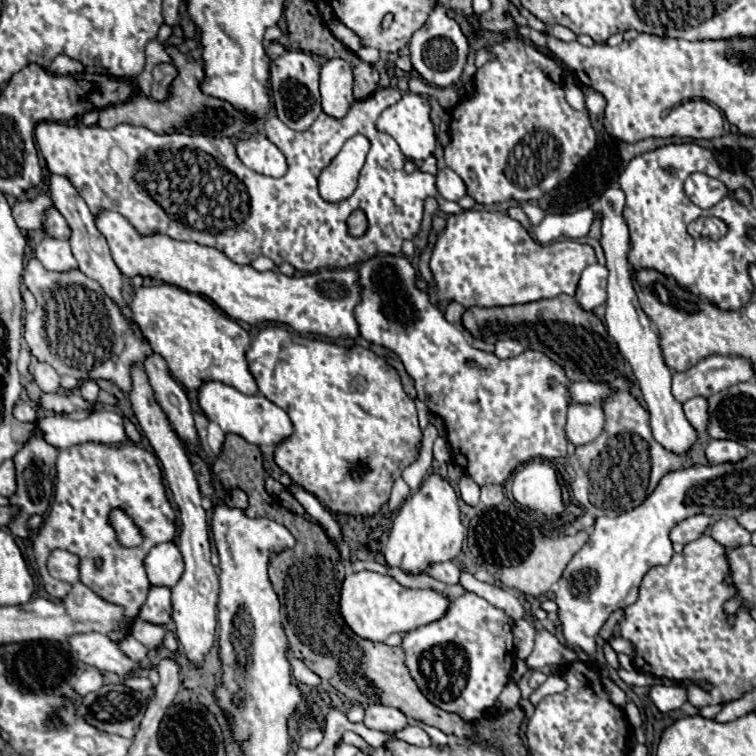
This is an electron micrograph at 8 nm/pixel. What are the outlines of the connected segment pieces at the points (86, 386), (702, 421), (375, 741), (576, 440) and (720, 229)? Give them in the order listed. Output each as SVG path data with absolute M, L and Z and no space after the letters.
M85 380L85 382L81 382L79 394L81 394L83 398L87 398L87 400L97 400L97 394L99 394L97 382L95 382L95 380Z
M691 398L683 404L683 412L689 424L697 430L697 434L705 434L709 428L709 410L705 398Z
M349 724L349 730L353 730L353 732L357 732L359 736L363 736L371 746L375 746L375 748L381 748L383 746L383 742L387 740L387 734L383 734L383 732L375 732L375 730L369 730L369 728L365 728L363 724Z
M573 404L567 412L567 438L575 446L589 444L599 436L605 424L605 414L601 406L593 404Z
M707 216L707 218L699 218L697 222L697 228L701 230L703 226L705 226L705 230L709 232L709 236L711 238L721 238L721 236L725 236L727 234L727 224L723 222L723 220L719 220L719 218L715 218L715 216Z

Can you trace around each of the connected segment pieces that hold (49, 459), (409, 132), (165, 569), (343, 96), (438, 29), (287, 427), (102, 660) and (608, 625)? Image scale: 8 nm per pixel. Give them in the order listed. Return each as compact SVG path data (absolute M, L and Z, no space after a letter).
M37 434L31 436L31 440L27 440L27 444L13 458L15 468L17 468L17 492L9 500L11 504L21 508L21 514L15 518L15 522L9 524L9 530L19 538L31 538L29 518L33 514L45 514L45 510L49 508L49 502L53 496L53 480L55 480L55 458L57 458L57 450L49 446Z
M405 92L399 102L395 102L393 106L383 110L383 114L377 120L377 128L381 132L387 132L389 136L393 136L395 142L399 144L401 152L407 158L411 158L413 162L419 162L419 160L425 160L427 156L431 156L435 146L437 146L437 142L435 142L435 128L433 128L429 112L431 112L431 108L429 108L425 98L421 98L419 94Z
M165 542L153 546L145 558L145 570L153 586L173 588L183 574L183 556L177 544Z
M331 58L321 68L321 98L323 112L335 118L343 118L353 98L353 74L351 66L341 58Z
M437 4L435 10L431 12L427 24L419 32L415 32L415 36L411 38L409 52L411 52L409 54L411 64L423 80L427 80L429 84L435 84L439 88L447 88L447 86L457 84L461 74L463 74L467 52L469 52L469 42L463 36L459 24L447 16L445 6Z
M205 382L199 390L199 404L201 404L205 416L211 422L219 424L223 432L237 434L255 446L277 446L293 434L293 424L291 424L287 412L281 410L271 400L267 400L263 394L247 396L221 382Z
M97 632L75 634L69 638L69 644L81 662L95 666L101 672L113 672L117 676L125 676L131 672L139 672L143 668L139 662L131 660L119 648L119 644L105 634Z
M615 610L611 616L609 616L609 620L603 624L603 628L599 630L599 636L603 638L603 640L611 640L611 636L615 634L615 626L617 626L617 622L623 618L623 610Z

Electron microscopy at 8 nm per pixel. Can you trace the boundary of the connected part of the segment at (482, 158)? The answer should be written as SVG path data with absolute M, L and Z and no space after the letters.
M503 40L489 50L497 54L497 60L477 68L475 94L459 102L451 112L451 142L445 146L445 164L461 176L467 194L483 206L509 200L537 200L565 180L595 148L595 130L587 112L577 112L567 104L561 86L561 68L555 60L523 40Z

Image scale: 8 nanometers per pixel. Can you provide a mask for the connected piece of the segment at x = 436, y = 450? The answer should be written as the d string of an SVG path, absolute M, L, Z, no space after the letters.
M437 438L435 444L433 444L433 458L437 462L447 462L451 458L451 450L449 450L449 444L445 438Z

